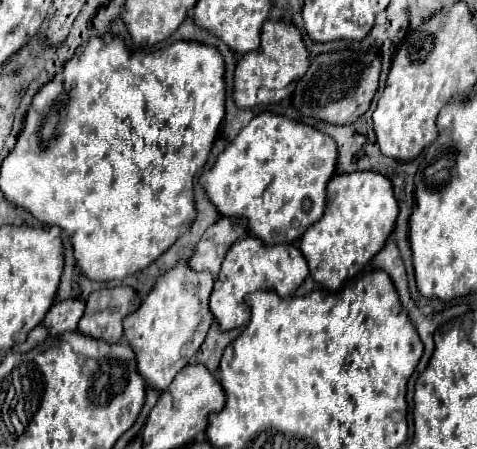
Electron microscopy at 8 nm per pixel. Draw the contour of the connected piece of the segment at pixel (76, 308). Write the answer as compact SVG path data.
M66 299L66 301L56 301L48 315L44 317L42 325L48 329L52 337L62 335L66 331L76 331L78 321L84 315L84 303L78 299Z

